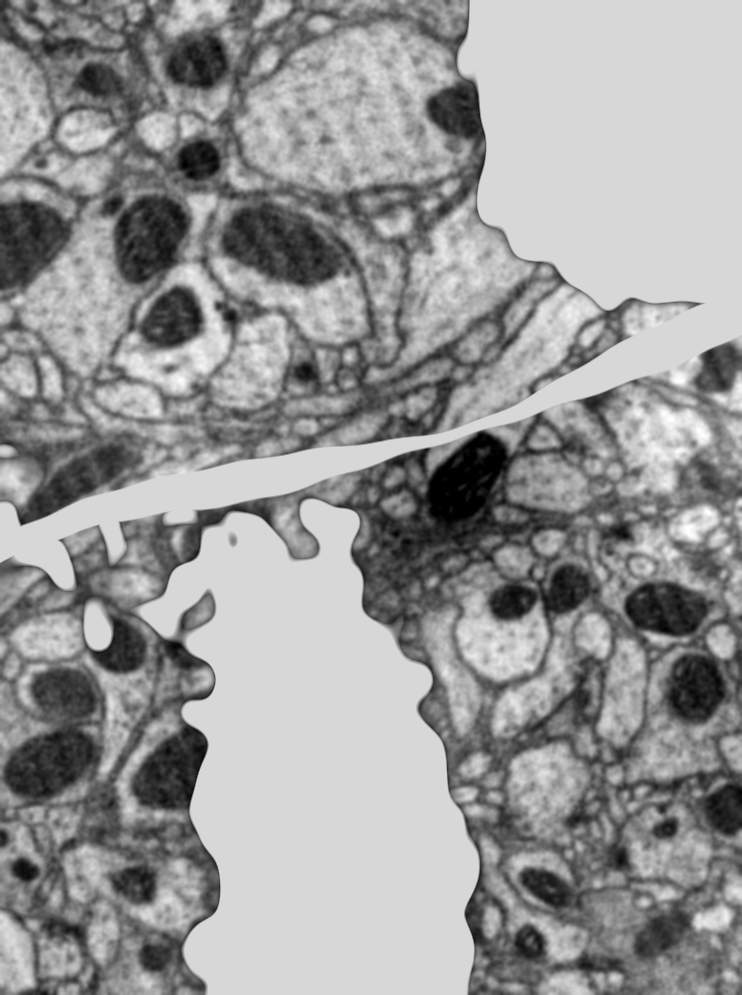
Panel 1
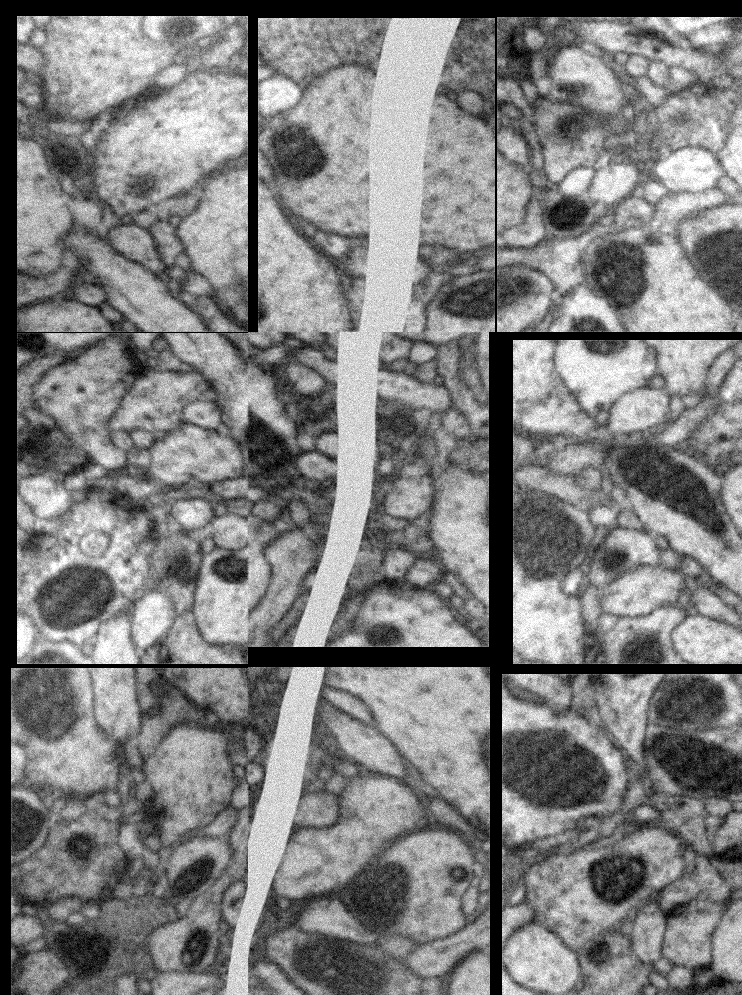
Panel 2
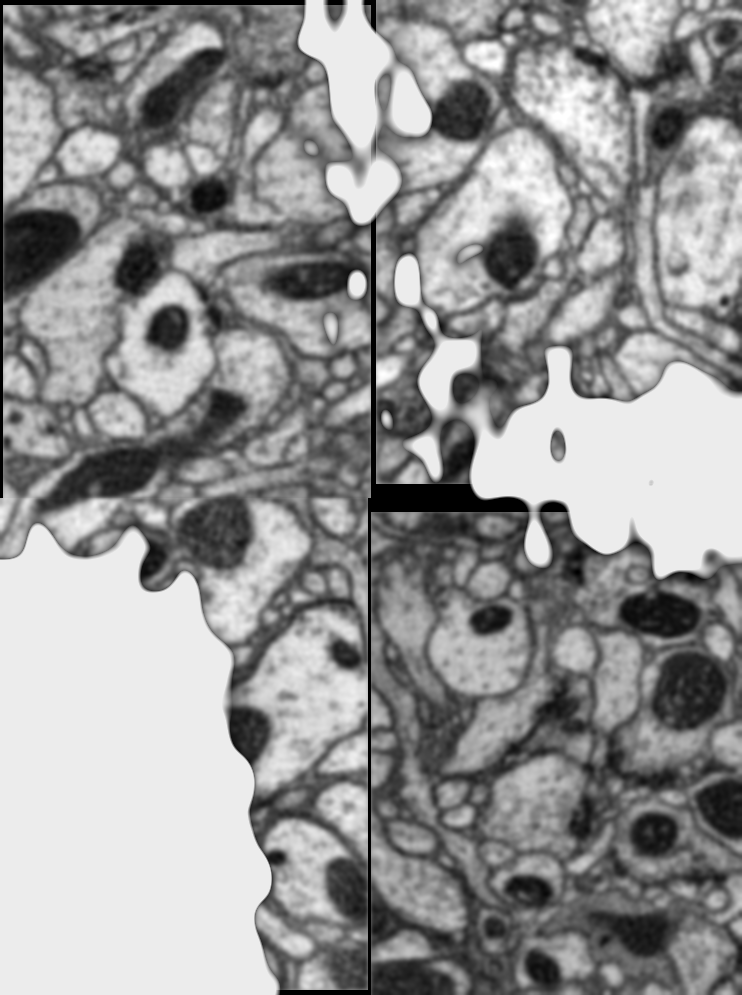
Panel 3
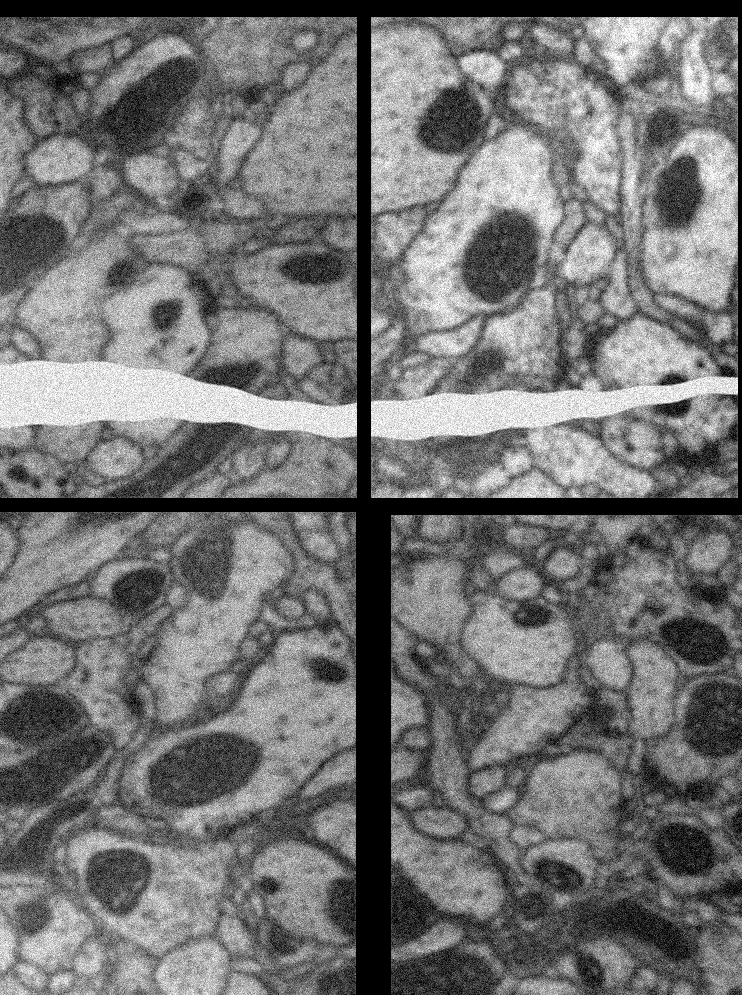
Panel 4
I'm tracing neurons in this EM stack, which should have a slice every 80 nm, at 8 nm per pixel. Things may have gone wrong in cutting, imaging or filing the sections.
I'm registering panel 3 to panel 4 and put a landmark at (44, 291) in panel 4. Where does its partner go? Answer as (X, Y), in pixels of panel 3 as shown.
(51, 290)

